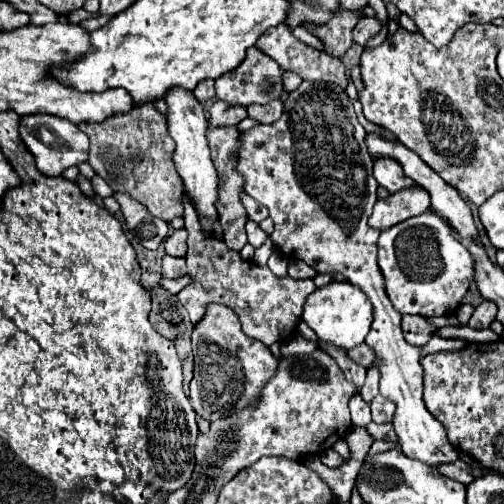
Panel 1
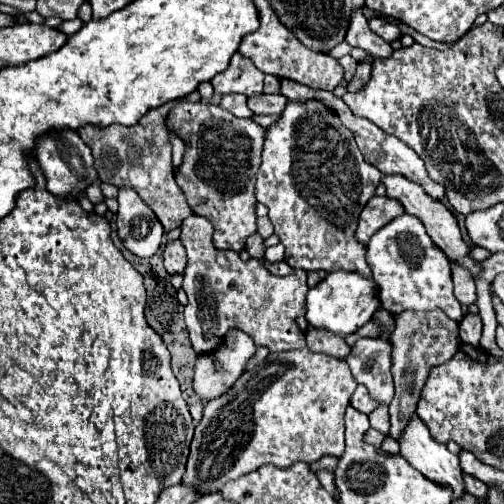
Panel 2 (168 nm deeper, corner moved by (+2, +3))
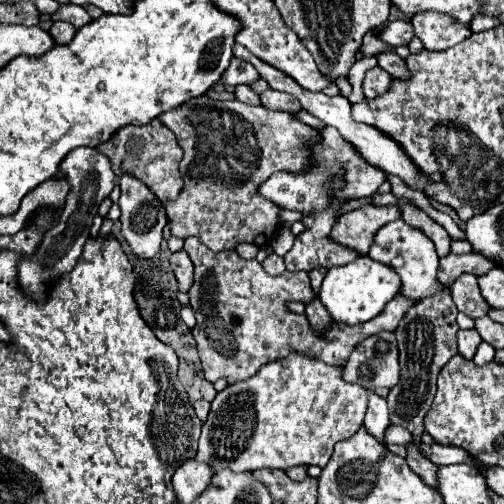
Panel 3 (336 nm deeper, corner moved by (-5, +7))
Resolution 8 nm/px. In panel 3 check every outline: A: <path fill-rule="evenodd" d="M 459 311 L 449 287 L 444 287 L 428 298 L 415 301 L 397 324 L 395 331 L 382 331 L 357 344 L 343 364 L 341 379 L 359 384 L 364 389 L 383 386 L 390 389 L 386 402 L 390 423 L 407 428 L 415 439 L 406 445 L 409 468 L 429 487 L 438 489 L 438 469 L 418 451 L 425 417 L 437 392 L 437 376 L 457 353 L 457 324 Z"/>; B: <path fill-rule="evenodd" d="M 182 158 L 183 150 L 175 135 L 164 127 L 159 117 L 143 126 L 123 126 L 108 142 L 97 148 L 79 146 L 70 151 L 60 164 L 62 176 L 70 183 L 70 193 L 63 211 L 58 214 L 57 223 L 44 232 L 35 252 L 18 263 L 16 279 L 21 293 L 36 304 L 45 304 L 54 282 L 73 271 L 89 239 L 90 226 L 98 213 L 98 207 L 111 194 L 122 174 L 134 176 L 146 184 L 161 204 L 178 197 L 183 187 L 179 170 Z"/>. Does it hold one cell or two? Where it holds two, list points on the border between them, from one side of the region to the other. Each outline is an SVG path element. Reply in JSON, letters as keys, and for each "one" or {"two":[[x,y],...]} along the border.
{"A":{"two":[[394,331],[400,374],[399,379],[390,389]]},"B":{"two":[[97,148],[107,157],[111,170],[117,178]]}}

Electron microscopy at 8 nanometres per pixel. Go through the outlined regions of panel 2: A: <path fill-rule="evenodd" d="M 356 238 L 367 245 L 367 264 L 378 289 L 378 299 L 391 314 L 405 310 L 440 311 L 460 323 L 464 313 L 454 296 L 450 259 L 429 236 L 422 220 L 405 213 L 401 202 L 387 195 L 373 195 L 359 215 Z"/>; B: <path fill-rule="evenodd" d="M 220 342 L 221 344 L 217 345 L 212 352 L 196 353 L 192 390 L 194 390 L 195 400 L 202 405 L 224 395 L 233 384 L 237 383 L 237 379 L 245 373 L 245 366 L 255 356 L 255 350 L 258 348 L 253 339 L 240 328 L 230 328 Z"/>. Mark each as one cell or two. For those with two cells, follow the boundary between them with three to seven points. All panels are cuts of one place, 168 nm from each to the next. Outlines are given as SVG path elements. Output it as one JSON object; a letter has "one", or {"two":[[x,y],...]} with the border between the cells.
{"A":{"two":[[404,213],[391,219],[381,227],[366,242],[367,244]]},"B":"one"}

